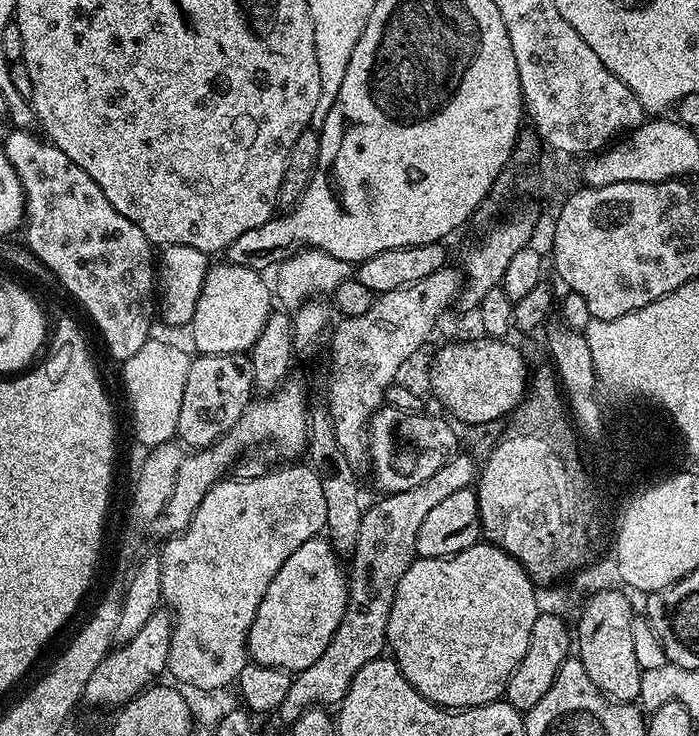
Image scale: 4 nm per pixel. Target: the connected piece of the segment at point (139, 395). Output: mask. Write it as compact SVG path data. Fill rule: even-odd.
M150 339L142 350L138 350L138 354L134 354L134 358L123 361L124 388L128 391L128 404L132 407L132 432L138 443L145 444L145 449L167 444L176 436L182 393L186 387L186 374L190 374L191 361L191 355Z

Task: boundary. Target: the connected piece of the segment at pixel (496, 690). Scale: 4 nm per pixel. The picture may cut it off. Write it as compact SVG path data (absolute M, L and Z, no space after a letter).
M477 542L453 556L416 558L398 582L387 634L387 647L402 674L438 708L459 710L501 699L513 670L530 646L530 630L542 608L536 605L538 588L511 554L489 542Z

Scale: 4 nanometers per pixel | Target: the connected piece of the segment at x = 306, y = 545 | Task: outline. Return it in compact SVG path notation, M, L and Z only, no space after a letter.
M317 538L302 542L302 546L298 546L298 550L294 550L286 562L282 562L282 570L274 574L274 582L270 582L258 606L258 614L254 614L254 622L250 626L248 654L255 663L297 674L318 661L334 638L347 608L349 577L344 576L340 560L341 557L327 539Z

